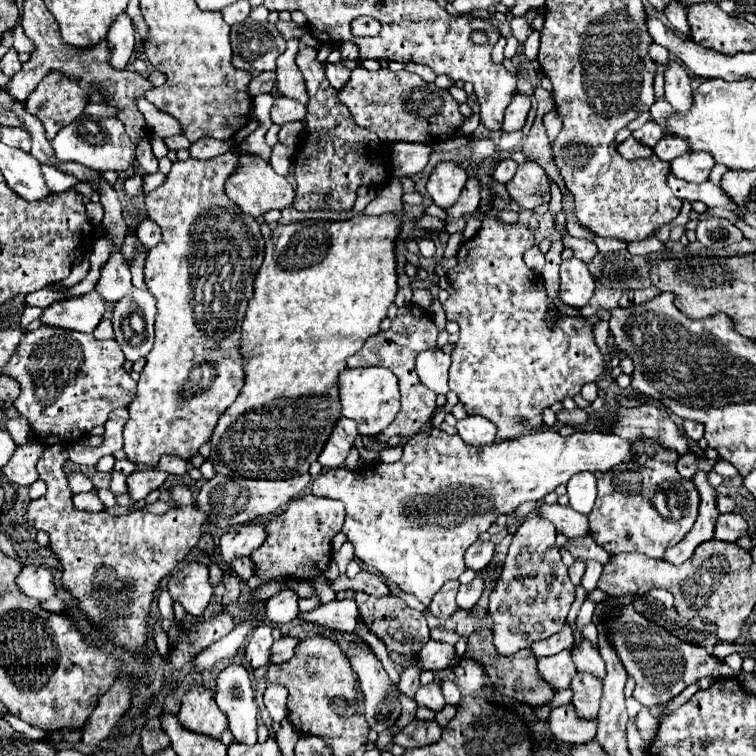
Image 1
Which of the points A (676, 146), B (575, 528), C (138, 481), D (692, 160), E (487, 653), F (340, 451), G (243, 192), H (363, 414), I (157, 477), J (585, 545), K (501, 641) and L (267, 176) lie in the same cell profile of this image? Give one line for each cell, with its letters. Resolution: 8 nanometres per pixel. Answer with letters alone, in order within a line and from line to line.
A
B
C I
D
E
F
G L
H
J
K

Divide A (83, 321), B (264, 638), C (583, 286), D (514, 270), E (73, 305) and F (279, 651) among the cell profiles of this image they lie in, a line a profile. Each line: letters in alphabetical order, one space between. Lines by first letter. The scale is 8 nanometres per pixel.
A E
B
C
D
F

